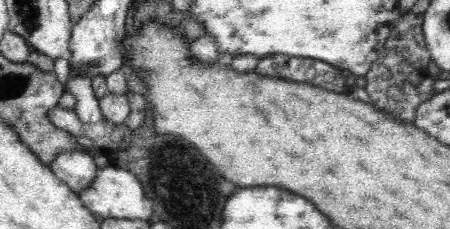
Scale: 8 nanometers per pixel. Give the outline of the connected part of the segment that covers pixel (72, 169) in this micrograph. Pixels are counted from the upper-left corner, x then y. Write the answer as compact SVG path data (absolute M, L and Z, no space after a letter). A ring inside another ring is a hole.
M77 148L74 151L64 151L52 159L49 168L53 174L76 194L86 190L96 177L98 168L93 160L93 154L85 154Z

